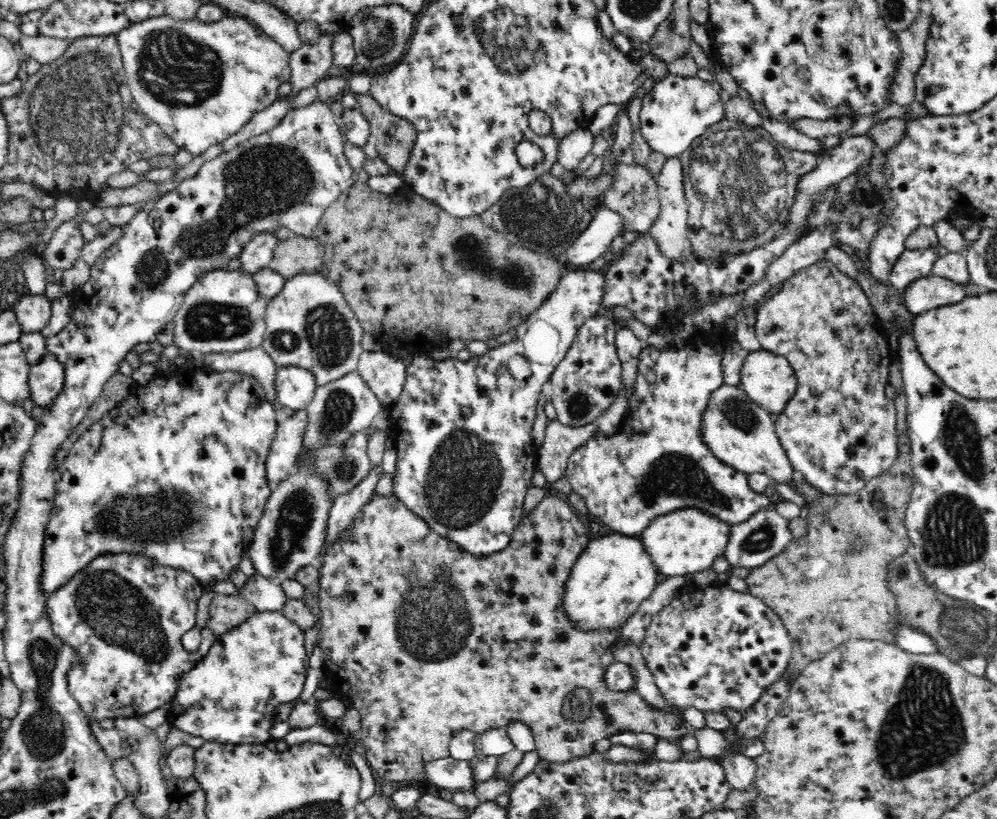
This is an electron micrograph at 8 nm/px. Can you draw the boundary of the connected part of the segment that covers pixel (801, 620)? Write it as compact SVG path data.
M911 453L898 456L888 471L872 478L856 494L818 492L808 508L808 531L764 566L750 569L745 578L749 594L759 597L783 620L790 633L793 645L792 656L785 672L785 682L789 687L800 678L800 672L813 660L820 660L840 644L849 640L880 640L888 644L896 642L901 612L897 597L891 592L891 581L888 580L892 563L908 552L912 539L905 525L908 502L913 492L913 471Z

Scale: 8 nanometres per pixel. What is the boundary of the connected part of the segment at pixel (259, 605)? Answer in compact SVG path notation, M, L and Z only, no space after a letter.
M256 574L248 577L248 585L238 592L258 611L280 611L288 600L280 585L271 584Z

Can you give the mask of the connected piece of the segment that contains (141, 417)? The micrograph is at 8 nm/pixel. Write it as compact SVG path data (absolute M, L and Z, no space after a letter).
M190 363L188 366L185 364L174 366L172 372L168 374L155 371L152 380L146 384L134 382L132 390L124 400L69 445L68 454L58 467L60 481L57 484L55 510L44 540L43 590L48 594L56 592L79 570L92 564L96 558L101 558L103 555L118 555L122 552L147 556L158 566L189 572L203 586L230 582L230 576L239 570L238 566L246 556L253 533L264 514L266 499L271 494L272 487L267 478L266 464L276 436L277 424L276 413L271 402L268 402L264 385L248 373L232 370L220 372L212 368L198 368Z

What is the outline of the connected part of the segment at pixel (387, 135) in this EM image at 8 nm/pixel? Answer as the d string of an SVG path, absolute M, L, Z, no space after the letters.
M356 93L355 97L361 105L364 117L367 118L371 125L371 140L375 141L378 156L382 157L392 169L402 172L406 168L406 164L410 162L410 152L414 150L414 144L416 144L416 127L406 118L395 116L386 108L383 108L371 95Z

